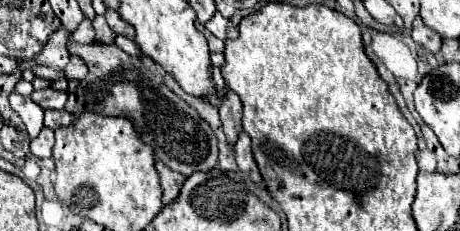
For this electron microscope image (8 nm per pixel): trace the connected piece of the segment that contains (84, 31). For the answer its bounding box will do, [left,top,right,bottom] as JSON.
[72,18,95,44]

